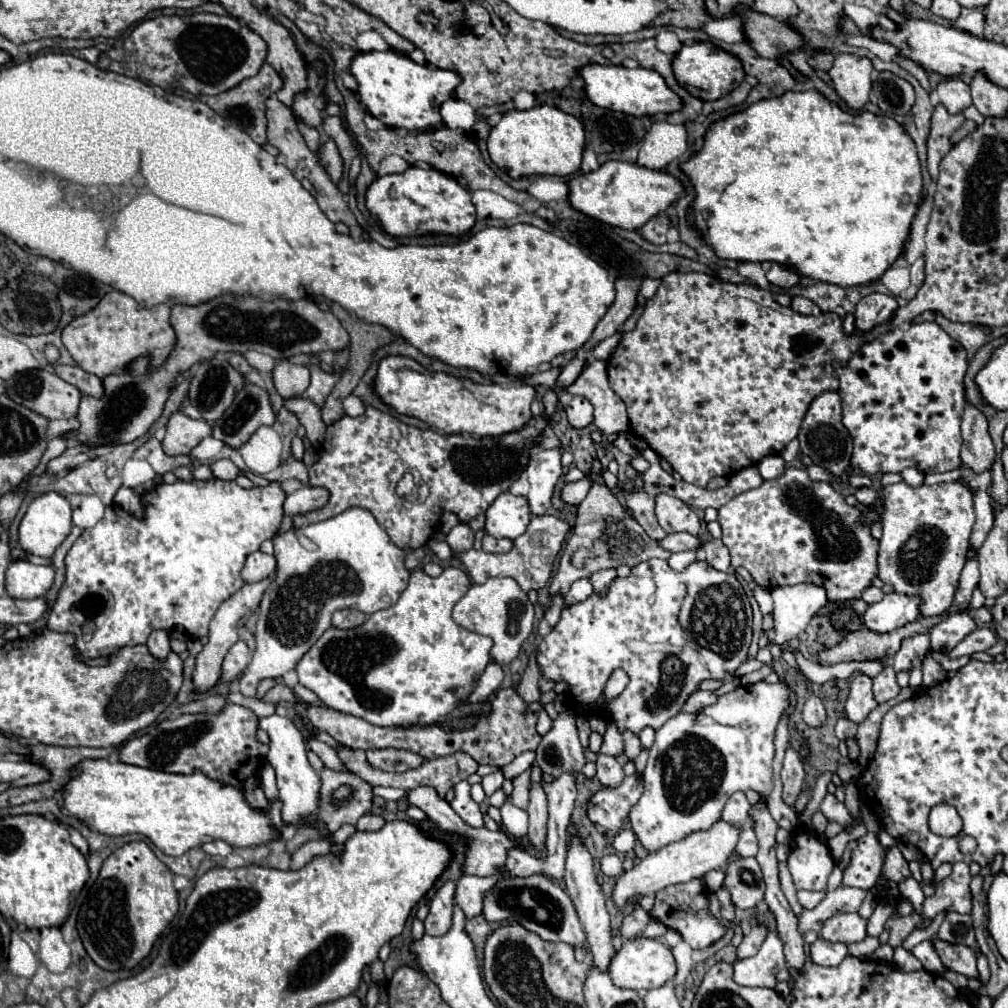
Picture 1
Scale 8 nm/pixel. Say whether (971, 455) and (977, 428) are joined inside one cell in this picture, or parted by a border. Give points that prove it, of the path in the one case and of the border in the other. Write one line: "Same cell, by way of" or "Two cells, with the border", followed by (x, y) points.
Same cell, by way of (970, 459), (978, 461)

